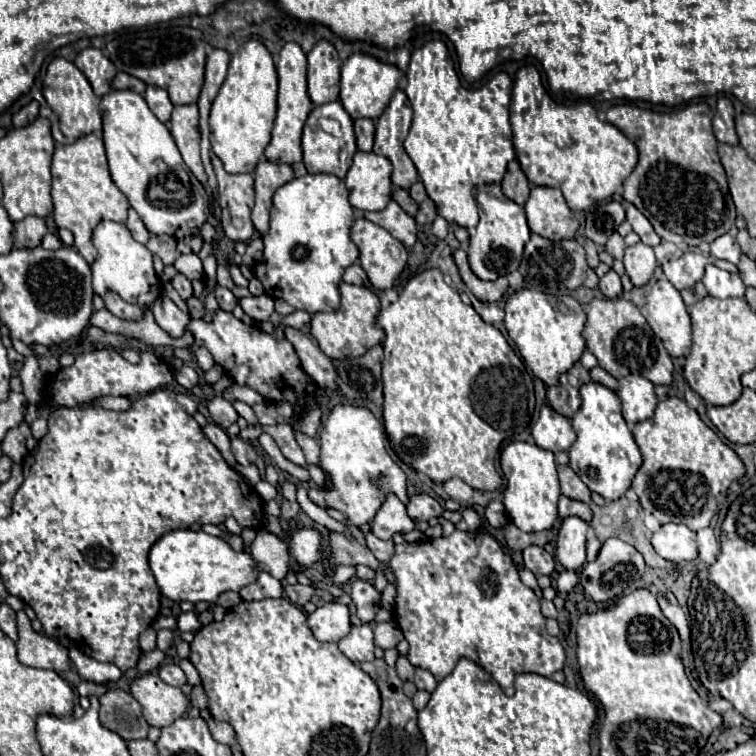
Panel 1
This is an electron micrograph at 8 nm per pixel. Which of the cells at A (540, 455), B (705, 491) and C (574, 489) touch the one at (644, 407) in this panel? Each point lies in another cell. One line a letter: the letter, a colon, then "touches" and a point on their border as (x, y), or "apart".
A: apart
B: touches (648, 418)
C: apart

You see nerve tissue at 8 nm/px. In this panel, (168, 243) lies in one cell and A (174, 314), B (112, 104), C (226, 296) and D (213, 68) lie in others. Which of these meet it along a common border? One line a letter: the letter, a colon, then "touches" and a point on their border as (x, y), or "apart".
A: apart
B: touches (167, 234)
C: apart
D: apart

